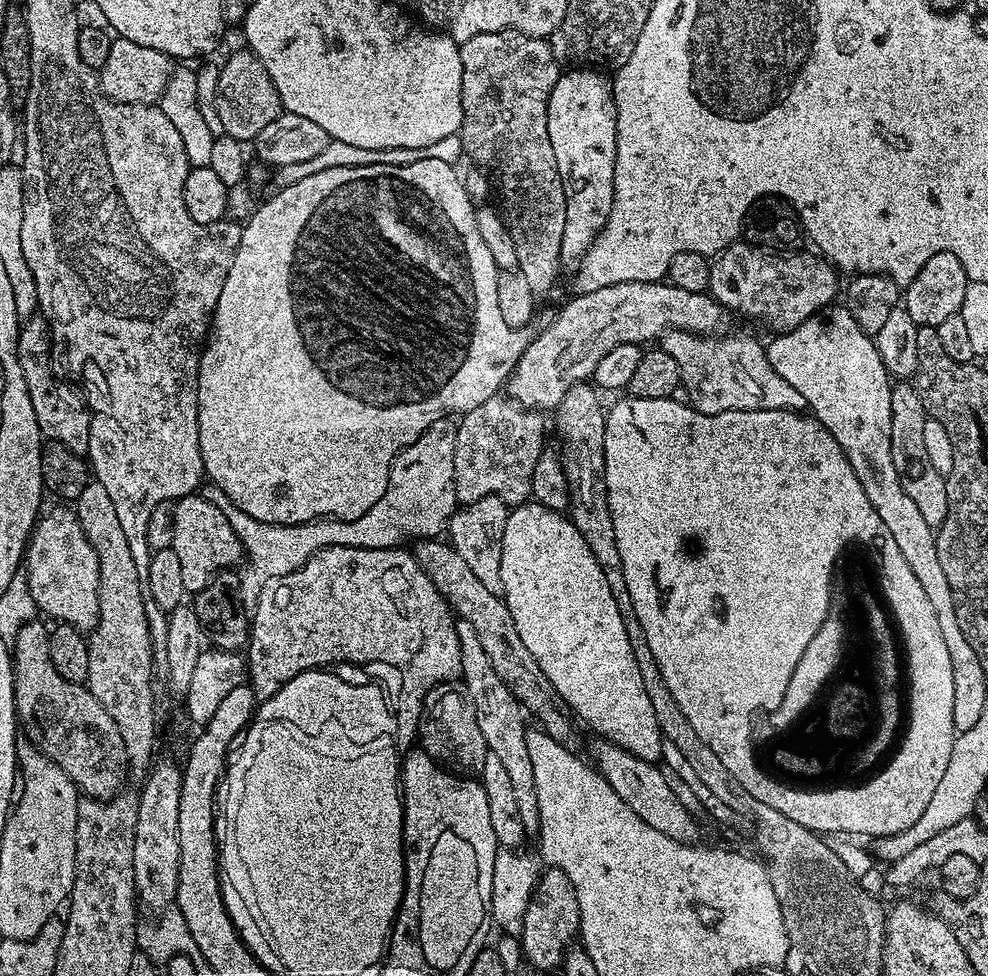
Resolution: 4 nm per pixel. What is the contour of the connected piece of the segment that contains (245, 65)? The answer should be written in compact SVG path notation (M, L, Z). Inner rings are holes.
M251 50L243 51L234 53L228 61L223 61L219 65L217 108L218 115L222 118L225 127L224 135L232 136L241 142L252 142L255 141L258 134L262 134L262 130L266 130L266 126L270 126L270 122L274 122L280 117L282 109L280 107L280 95L270 78L270 74L266 74L266 66L262 66L260 59Z

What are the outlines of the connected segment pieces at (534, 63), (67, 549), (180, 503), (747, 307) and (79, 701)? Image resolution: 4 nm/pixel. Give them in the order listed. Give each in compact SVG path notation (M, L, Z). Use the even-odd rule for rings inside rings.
M507 28L501 32L474 34L460 45L462 54L462 126L459 138L464 156L472 159L477 169L490 177L491 183L500 191L504 203L502 216L507 221L518 250L517 269L530 282L530 290L537 294L548 292L560 276L562 263L562 232L566 223L566 194L558 174L547 129L547 102L558 82L562 66L554 58L552 45L539 36L527 36Z
M68 506L60 507L64 508L52 508L49 512L47 509L36 521L22 568L28 577L36 607L45 617L53 616L53 621L91 630L95 628L96 615L100 613L98 554L94 554L94 546L90 546L75 511Z
M198 494L183 496L175 501L172 509L174 518L174 538L172 549L178 554L178 562L182 565L182 586L185 593L201 592L213 577L220 571L235 567L241 559L242 549L240 540L234 534L233 527L227 522L218 506L208 502Z
M737 242L725 248L711 261L710 282L708 292L712 299L718 301L720 307L725 310L733 308L736 312L742 312L752 320L761 320L769 324L773 333L779 334L794 330L794 326L802 326L806 318L810 318L815 312L821 312L829 307L840 288L841 277L837 269L823 255L815 251L796 250L791 254L773 252L767 248L756 248L747 242Z
M40 618L26 622L10 644L16 715L23 735L62 766L85 797L111 800L125 787L128 755L122 734L118 732L114 718L106 714L106 706L90 694L88 687L66 682L66 678L54 670L54 662L50 662L48 653L50 628L43 622Z

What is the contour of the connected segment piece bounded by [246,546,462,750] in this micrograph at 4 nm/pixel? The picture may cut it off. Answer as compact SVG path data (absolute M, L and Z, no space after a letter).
M329 546L318 550L308 559L298 570L290 574L282 574L277 580L270 581L260 592L260 597L256 603L254 611L250 616L250 635L248 637L248 646L246 649L246 663L248 666L248 680L252 685L257 701L268 700L286 682L290 682L298 674L323 669L325 666L336 666L332 664L389 664L392 668L397 668L404 675L404 693L400 696L400 709L395 709L396 717L396 743L401 749L408 750L413 747L417 739L417 732L420 724L421 707L424 702L424 696L432 687L448 681L455 681L460 676L460 663L462 654L458 646L458 634L456 633L456 620L451 608L448 607L448 601L444 595L430 582L430 578L418 566L415 555L411 551L407 552L407 547L397 546L394 548L355 548L354 546Z

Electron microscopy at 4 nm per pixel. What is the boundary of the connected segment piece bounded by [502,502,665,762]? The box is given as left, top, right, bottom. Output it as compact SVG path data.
M535 502L517 504L509 511L506 530L502 534L502 586L504 587L503 598L510 610L510 618L514 618L514 630L518 630L518 638L522 638L526 650L530 650L533 662L540 667L542 674L546 674L550 686L554 686L554 690L568 705L571 715L577 721L585 720L596 731L597 737L614 742L622 746L622 750L643 760L659 761L663 754L662 744L665 739L660 732L658 718L654 718L654 706L646 694L646 682L642 682L642 670L638 670L634 650L630 650L630 634L626 634L626 622L622 622L622 614L618 614L618 602L614 602L614 594L610 594L610 586L606 582L606 574L602 574L602 566L598 566L590 546L586 546L586 538L578 534L578 530L564 512L556 512Z

